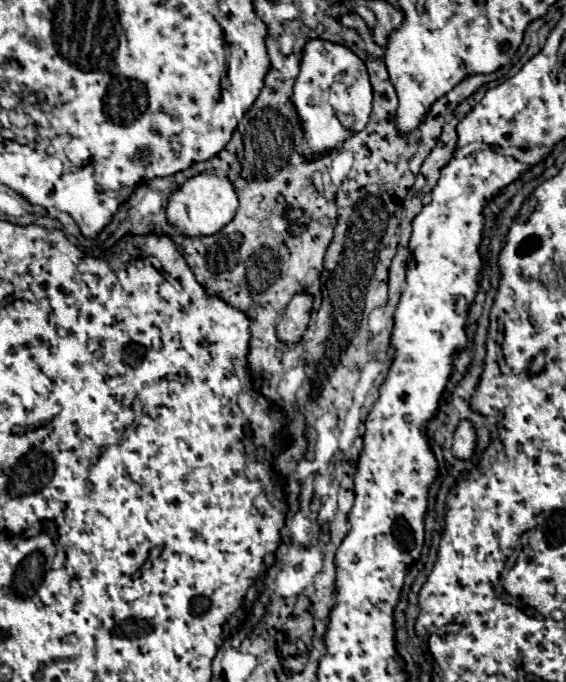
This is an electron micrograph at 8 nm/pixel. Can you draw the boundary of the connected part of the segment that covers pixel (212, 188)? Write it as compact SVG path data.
M199 174L189 178L181 188L171 194L167 204L167 220L177 228L183 228L185 236L211 236L233 220L237 206L237 192L227 178Z

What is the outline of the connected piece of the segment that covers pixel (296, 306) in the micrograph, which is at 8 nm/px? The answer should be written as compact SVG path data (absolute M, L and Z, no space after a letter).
M297 294L289 302L281 322L277 324L279 340L283 340L285 344L297 344L303 338L303 332L309 324L309 314L311 314L311 296Z

